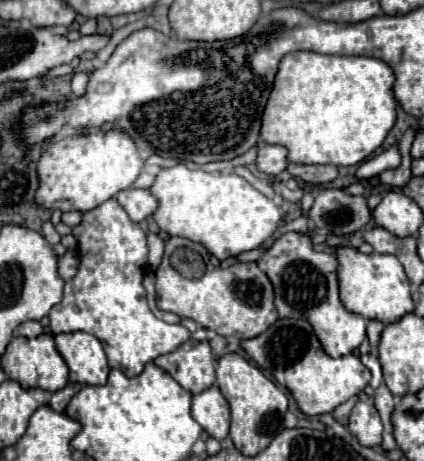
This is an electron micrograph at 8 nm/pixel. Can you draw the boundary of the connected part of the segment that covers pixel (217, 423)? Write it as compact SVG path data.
M217 385L193 395L191 415L217 441L229 435L229 405Z

